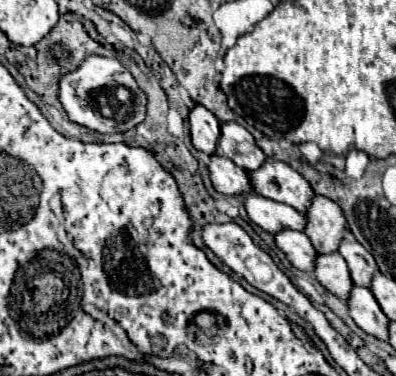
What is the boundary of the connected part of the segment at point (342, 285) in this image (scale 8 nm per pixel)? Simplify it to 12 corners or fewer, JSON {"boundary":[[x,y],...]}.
{"boundary":[[337,251],[317,255],[313,275],[333,295],[349,297],[353,281]]}

